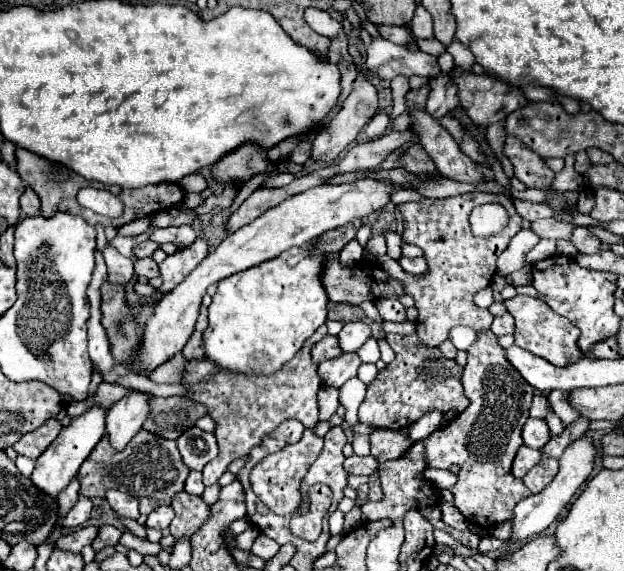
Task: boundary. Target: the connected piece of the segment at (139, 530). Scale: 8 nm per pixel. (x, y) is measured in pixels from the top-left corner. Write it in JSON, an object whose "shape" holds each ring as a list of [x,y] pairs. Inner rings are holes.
{"shape":[[[116,514],[117,517],[123,522],[127,529],[140,539],[146,539],[146,526],[140,525],[136,520],[131,520],[128,518],[123,518]]]}

